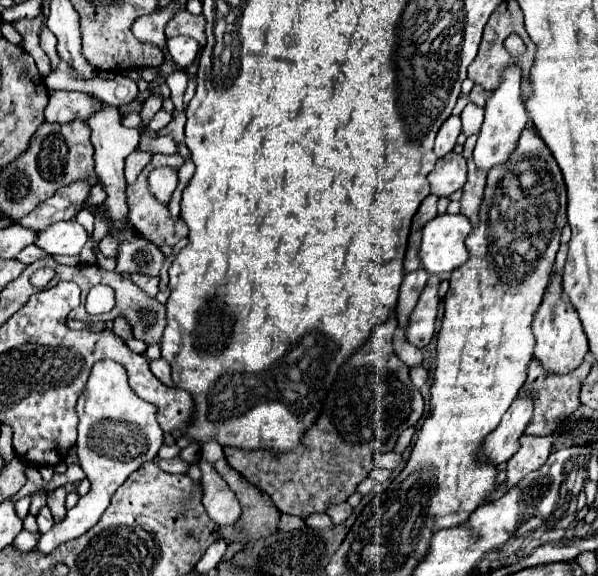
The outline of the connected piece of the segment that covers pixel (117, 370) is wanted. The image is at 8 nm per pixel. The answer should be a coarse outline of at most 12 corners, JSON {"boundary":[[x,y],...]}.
{"boundary":[[102,359],[78,397],[76,451],[91,487],[36,549],[94,527],[164,443],[156,405]]}

